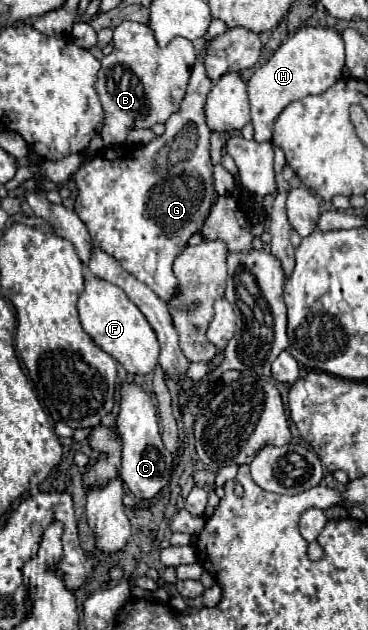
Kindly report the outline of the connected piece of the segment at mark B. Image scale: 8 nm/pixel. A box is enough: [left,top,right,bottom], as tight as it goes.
[95,22,195,148]

